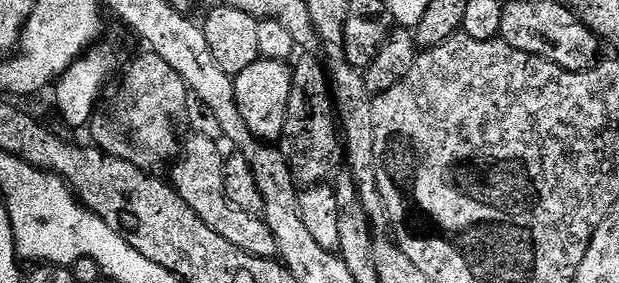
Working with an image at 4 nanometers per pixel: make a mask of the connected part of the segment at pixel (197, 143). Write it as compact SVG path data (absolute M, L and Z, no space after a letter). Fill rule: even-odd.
M196 134L190 135L190 140L183 144L183 155L172 165L171 183L187 206L215 230L215 234L223 234L227 242L239 246L247 254L255 254L259 258L274 259L277 256L275 234L267 227L264 219L244 213L229 200L224 188L224 172L226 153L221 153L221 144L211 138L203 138ZM185 152L185 157L184 156ZM178 163L178 164L177 164ZM177 164L177 165L176 165Z

